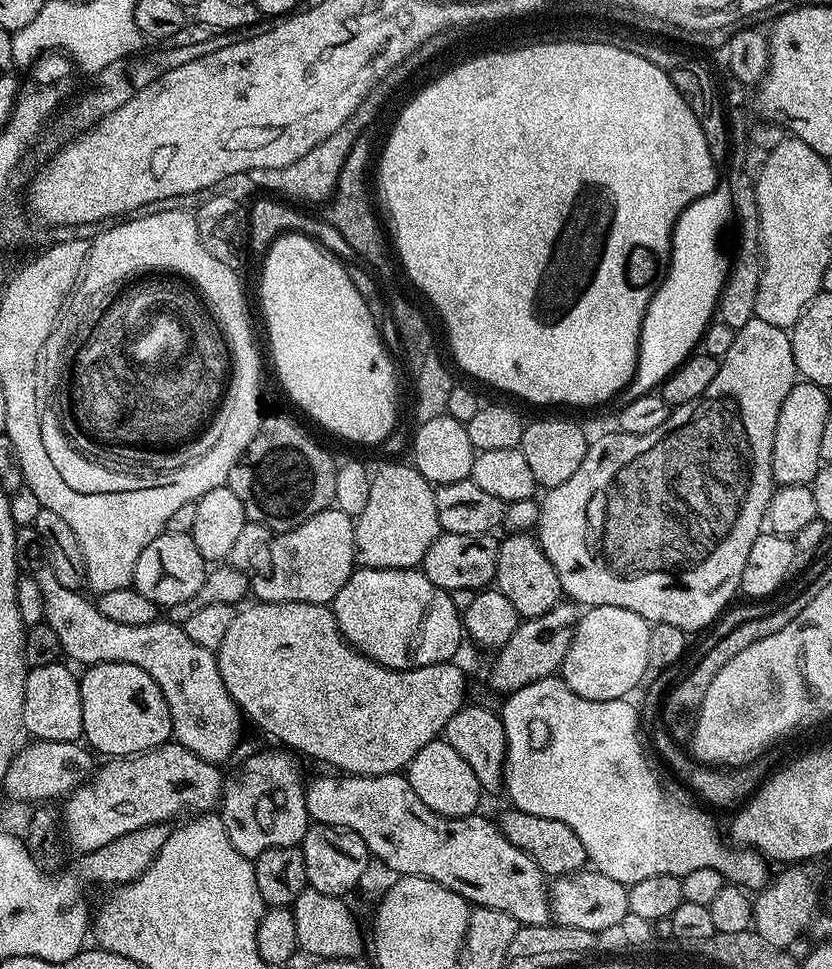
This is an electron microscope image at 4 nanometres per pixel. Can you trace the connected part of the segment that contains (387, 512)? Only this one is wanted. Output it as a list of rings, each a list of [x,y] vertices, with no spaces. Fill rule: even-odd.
[[[411,463],[388,464],[375,469],[370,498],[354,520],[356,551],[361,565],[369,568],[416,568],[423,565],[426,550],[441,535],[433,485]]]

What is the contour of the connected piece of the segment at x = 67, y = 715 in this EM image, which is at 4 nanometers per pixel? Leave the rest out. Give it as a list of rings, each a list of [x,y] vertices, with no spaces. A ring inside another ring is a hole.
[[[64,662],[50,666],[28,668],[24,677],[24,705],[22,718],[23,731],[29,732],[29,737],[50,742],[73,742],[81,739],[82,726],[82,694],[77,673],[72,673]]]

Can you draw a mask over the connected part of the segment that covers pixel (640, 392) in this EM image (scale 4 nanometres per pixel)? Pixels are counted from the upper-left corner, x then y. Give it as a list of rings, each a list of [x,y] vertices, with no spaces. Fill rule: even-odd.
[[[716,195],[698,198],[676,220],[668,271],[648,303],[644,327],[640,329],[640,355],[636,358],[636,372],[626,389],[629,400],[647,396],[663,384],[679,364],[693,355],[700,337],[713,319],[716,301],[720,298],[724,277],[728,275],[730,267],[729,261],[724,261],[724,252],[720,249],[720,235],[728,220],[730,224],[734,216],[731,195]]]

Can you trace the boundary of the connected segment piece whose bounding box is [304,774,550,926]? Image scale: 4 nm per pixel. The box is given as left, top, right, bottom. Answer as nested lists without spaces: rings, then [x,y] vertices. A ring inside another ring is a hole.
[[[404,774],[328,775],[332,776],[307,781],[304,790],[304,805],[315,823],[356,832],[369,853],[400,876],[421,876],[438,882],[465,896],[469,905],[510,914],[520,926],[549,923],[550,888],[544,871],[530,854],[504,837],[499,823],[491,824],[481,814],[446,817],[430,810],[414,794],[414,786]]]

